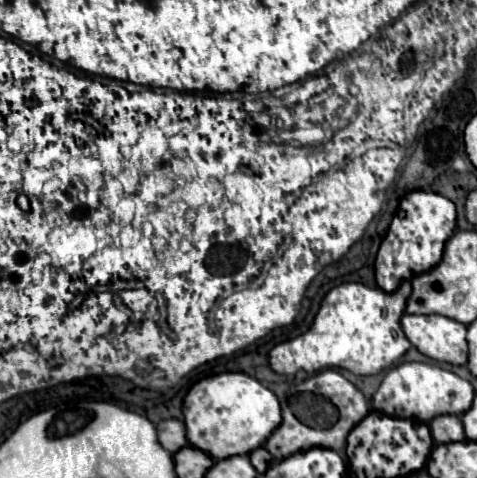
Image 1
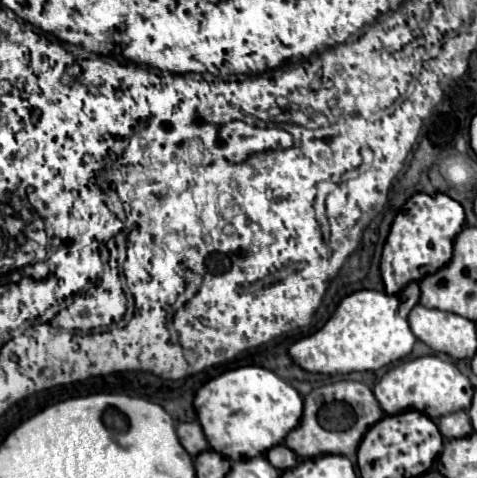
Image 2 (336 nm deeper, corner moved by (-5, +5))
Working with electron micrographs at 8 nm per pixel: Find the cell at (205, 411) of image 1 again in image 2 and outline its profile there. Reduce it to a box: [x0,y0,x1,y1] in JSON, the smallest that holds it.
[195,366,303,462]

